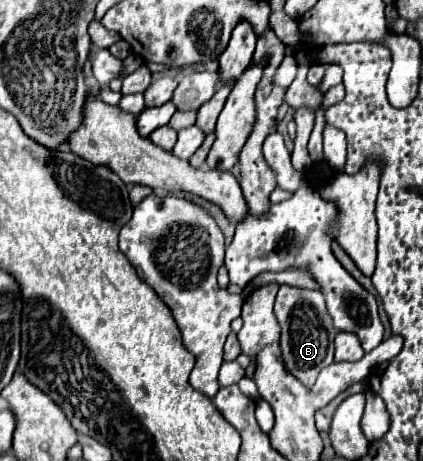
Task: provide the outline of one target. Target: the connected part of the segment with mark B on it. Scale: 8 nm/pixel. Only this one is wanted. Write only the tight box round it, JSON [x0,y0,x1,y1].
[274,284,336,388]

